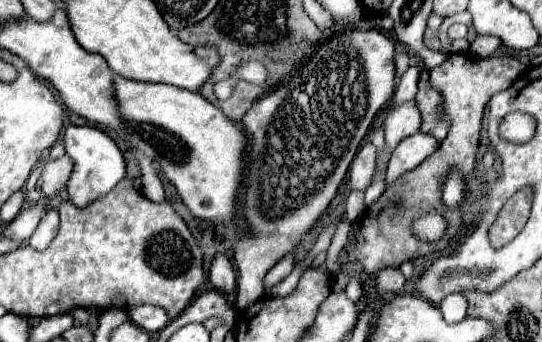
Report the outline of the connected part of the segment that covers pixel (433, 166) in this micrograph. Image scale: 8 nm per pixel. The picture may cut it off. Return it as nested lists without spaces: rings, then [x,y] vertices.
[[[459,53],[451,55],[449,61],[431,71],[431,83],[443,93],[443,107],[451,115],[451,129],[445,141],[441,141],[441,147],[429,159],[425,159],[417,169],[403,173],[397,181],[393,181],[393,185],[385,189],[373,207],[367,209],[359,221],[357,233],[347,247],[349,261],[357,261],[365,273],[375,273],[385,267],[399,267],[403,261],[421,257],[421,241],[411,233],[411,223],[429,209],[439,209],[445,213],[449,223],[455,225],[455,235],[459,233],[463,225],[461,209],[449,209],[441,203],[443,181],[451,169],[461,171],[463,177],[473,175],[485,105],[495,93],[509,89],[525,71],[526,66],[513,57],[467,59]]]

